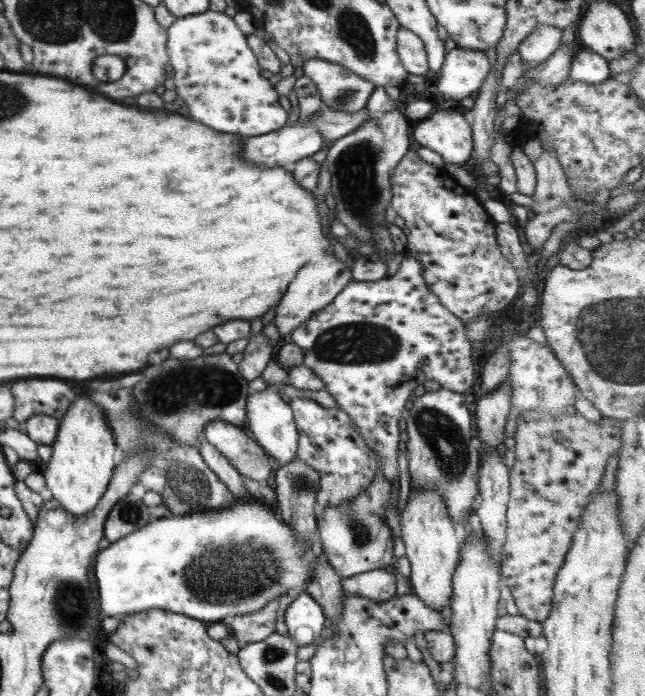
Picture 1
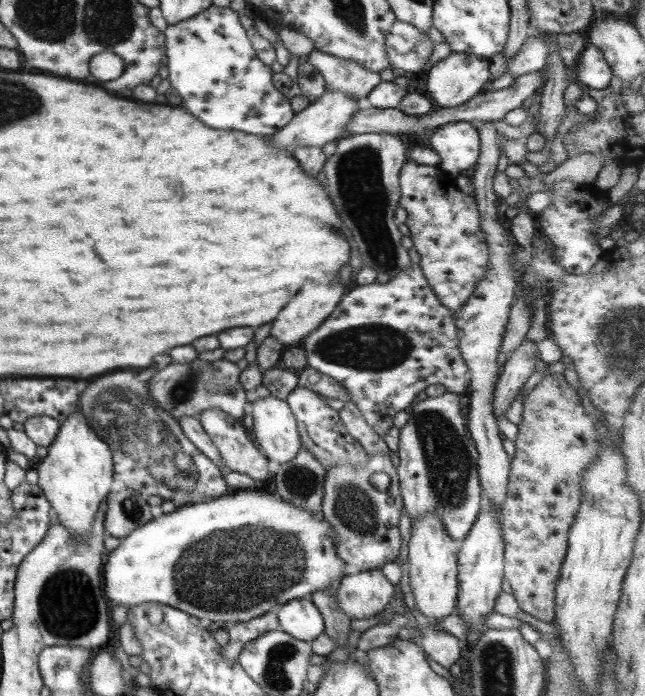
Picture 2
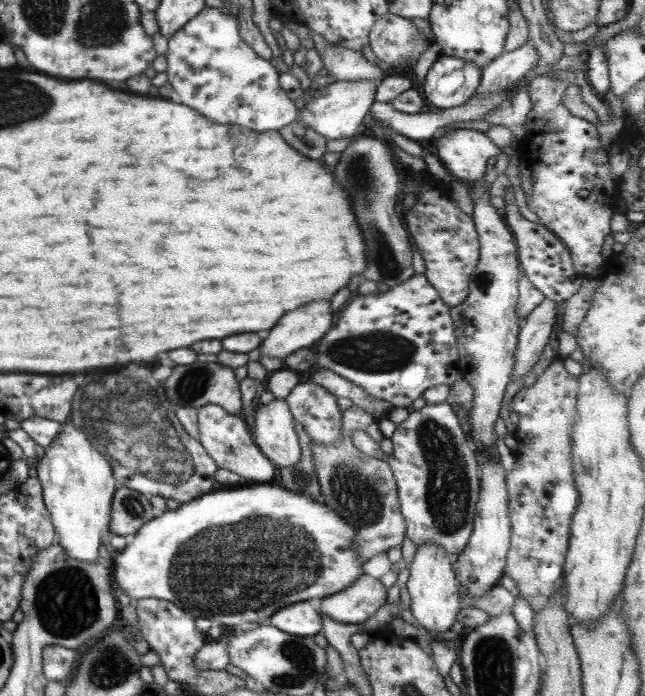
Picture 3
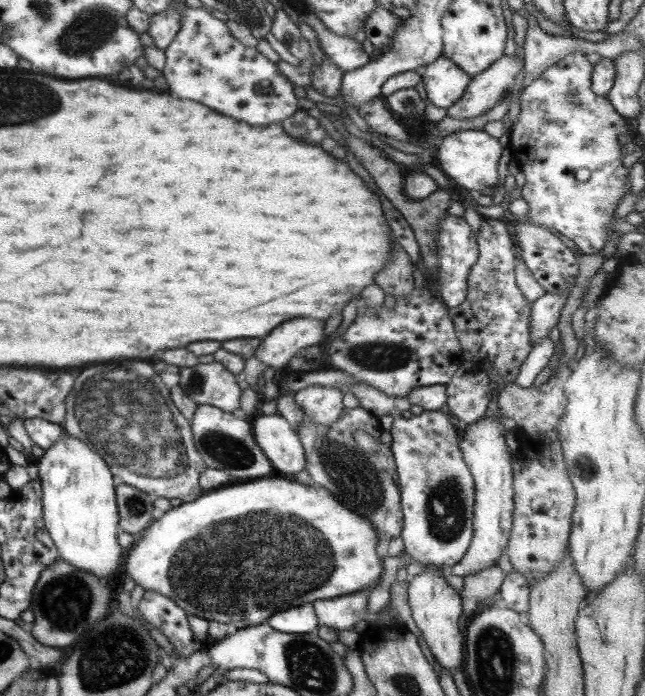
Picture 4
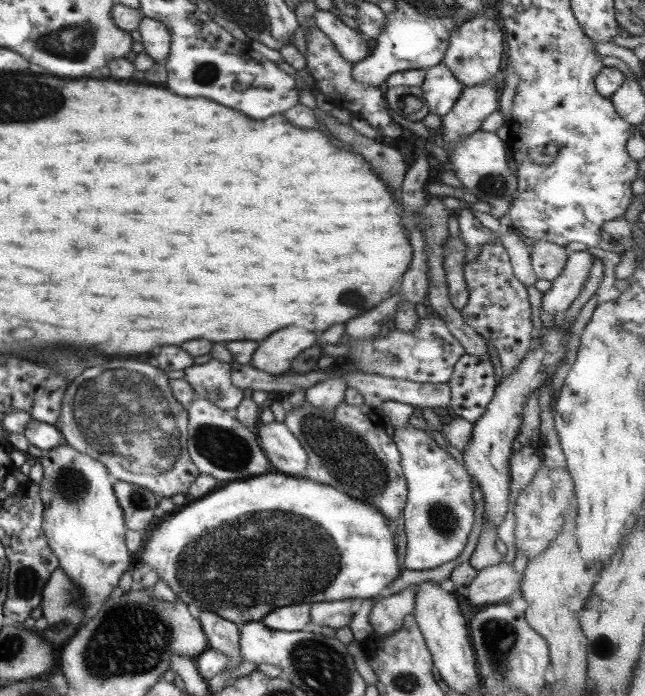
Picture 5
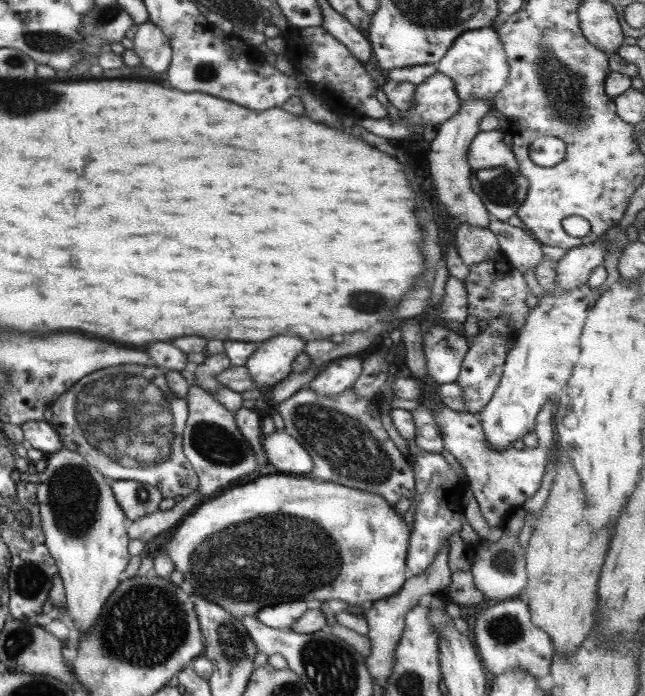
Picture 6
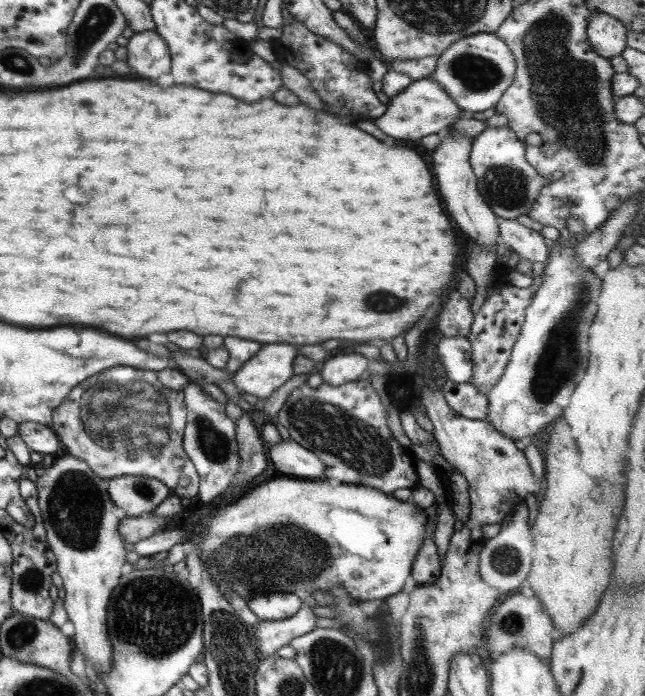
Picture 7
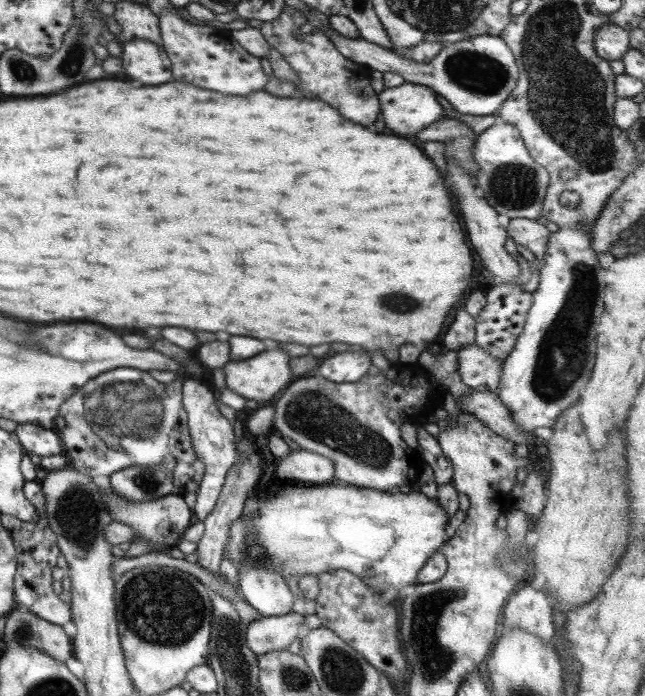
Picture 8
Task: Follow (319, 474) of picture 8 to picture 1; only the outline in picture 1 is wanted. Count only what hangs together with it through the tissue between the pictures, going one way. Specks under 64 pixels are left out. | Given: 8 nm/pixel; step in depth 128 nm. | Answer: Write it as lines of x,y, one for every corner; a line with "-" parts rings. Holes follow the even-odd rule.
266,388
261,392
252,392
248,395
244,428
250,430
254,434
255,441
280,464
288,464
295,458
298,450
299,430
293,417
292,407
278,391

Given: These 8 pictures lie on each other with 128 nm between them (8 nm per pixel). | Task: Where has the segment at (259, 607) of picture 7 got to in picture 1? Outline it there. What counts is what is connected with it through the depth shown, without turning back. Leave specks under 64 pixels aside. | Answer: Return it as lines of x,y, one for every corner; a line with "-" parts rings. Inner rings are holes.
307,593
296,597
284,616
288,636
298,647
319,643
329,625
322,606

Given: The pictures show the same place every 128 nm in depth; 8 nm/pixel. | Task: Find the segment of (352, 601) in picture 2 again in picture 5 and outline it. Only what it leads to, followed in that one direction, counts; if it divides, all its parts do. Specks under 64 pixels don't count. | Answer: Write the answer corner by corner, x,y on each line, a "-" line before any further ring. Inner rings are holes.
352,599
332,602
315,602
310,608
310,623
333,629
344,628
352,623

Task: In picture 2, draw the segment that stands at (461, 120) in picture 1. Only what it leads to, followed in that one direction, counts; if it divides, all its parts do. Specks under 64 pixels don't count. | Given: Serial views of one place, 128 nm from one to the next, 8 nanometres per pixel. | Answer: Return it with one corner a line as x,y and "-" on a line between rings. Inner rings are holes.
460,121
434,128
429,147
440,157
439,169
452,178
469,174
480,156
480,135
475,124

